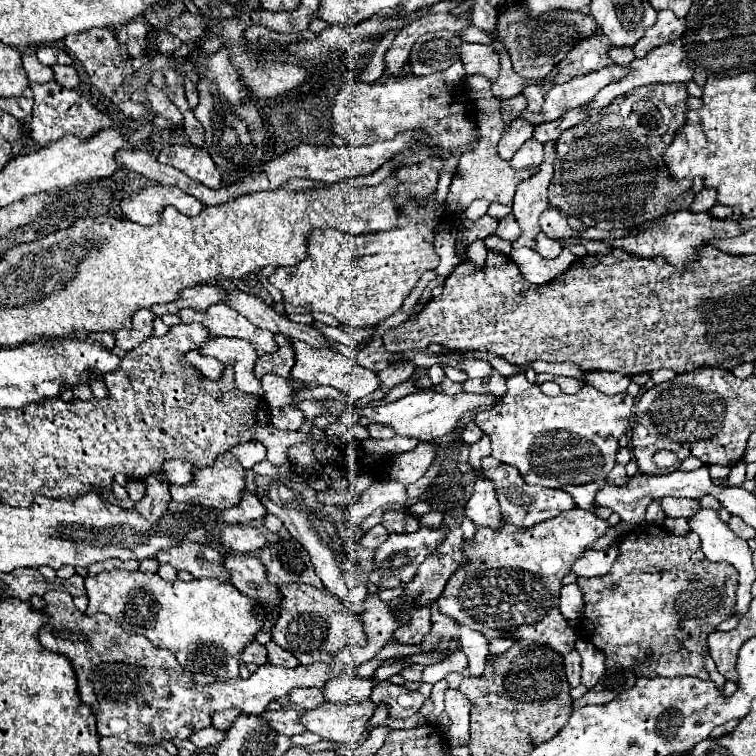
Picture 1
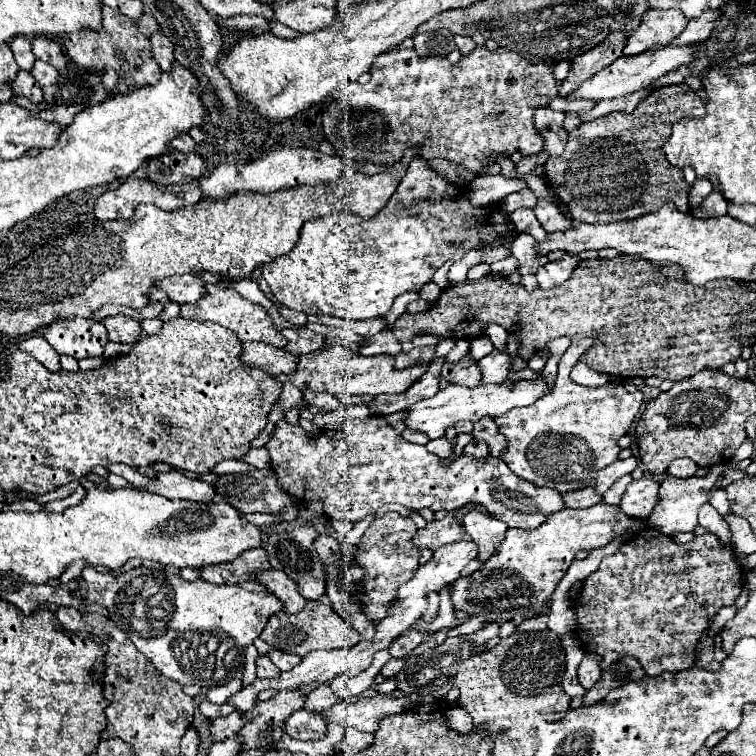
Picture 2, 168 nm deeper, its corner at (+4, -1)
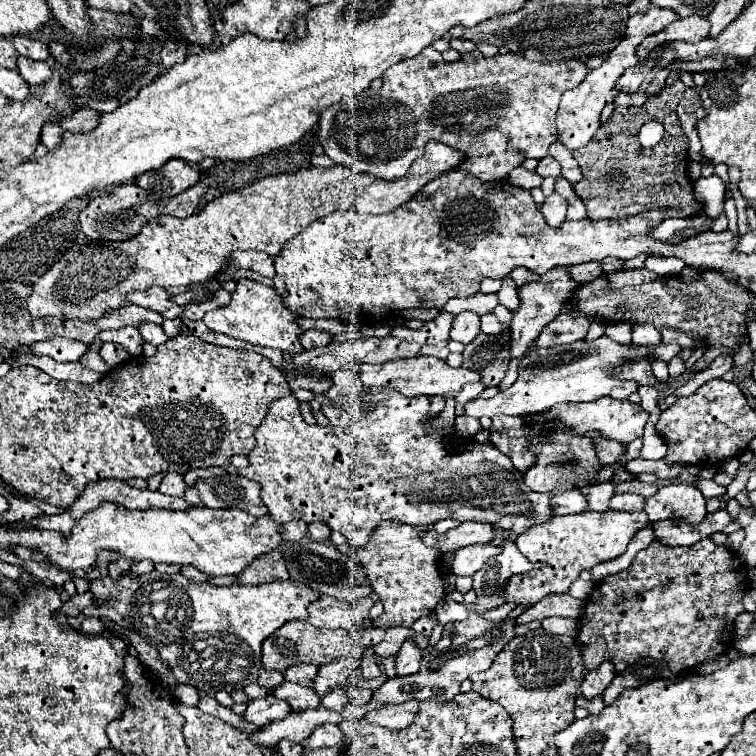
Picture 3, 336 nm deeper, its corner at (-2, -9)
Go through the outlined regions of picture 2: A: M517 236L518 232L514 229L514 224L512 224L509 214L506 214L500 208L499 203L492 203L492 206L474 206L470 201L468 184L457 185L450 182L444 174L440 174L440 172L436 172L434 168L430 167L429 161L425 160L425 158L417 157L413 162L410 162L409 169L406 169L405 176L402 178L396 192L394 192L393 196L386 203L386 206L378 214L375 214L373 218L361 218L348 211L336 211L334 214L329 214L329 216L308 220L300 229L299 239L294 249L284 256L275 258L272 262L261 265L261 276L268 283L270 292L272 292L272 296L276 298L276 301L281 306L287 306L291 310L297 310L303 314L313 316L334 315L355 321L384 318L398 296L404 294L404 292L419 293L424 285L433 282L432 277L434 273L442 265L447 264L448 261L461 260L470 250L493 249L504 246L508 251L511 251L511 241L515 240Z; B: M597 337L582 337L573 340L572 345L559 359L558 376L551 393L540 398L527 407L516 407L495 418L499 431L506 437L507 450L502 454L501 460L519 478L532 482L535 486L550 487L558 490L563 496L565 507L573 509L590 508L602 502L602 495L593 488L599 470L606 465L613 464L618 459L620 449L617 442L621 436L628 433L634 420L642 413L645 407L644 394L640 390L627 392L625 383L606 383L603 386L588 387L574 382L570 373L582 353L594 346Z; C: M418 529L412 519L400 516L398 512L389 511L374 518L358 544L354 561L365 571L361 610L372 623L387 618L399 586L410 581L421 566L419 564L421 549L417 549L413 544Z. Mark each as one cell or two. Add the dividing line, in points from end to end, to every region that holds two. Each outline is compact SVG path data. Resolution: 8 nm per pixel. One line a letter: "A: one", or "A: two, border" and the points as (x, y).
A: one
B: two, border (592, 486), (572, 489), (563, 495)
C: one

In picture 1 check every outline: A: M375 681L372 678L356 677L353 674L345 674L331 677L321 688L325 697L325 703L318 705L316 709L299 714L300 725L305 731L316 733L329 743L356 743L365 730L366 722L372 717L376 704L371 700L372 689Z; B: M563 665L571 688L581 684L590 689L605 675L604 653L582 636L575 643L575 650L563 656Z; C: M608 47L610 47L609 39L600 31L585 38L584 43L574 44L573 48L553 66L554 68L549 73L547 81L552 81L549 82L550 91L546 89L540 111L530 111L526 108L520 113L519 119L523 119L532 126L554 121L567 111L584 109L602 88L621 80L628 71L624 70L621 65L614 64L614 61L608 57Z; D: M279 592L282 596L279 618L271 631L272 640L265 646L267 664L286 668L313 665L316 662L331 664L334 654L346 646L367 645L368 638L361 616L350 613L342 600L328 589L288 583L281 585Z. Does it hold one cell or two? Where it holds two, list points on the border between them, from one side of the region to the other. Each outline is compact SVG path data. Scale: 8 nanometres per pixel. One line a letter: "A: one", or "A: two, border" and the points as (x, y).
A: two, border (370, 698), (367, 697), (349, 703), (325, 702)
B: two, border (575, 649), (580, 658), (581, 683)
C: two, border (613, 64), (611, 63), (603, 68), (581, 74), (562, 84), (550, 85)
D: two, border (272, 640), (291, 652), (301, 663)

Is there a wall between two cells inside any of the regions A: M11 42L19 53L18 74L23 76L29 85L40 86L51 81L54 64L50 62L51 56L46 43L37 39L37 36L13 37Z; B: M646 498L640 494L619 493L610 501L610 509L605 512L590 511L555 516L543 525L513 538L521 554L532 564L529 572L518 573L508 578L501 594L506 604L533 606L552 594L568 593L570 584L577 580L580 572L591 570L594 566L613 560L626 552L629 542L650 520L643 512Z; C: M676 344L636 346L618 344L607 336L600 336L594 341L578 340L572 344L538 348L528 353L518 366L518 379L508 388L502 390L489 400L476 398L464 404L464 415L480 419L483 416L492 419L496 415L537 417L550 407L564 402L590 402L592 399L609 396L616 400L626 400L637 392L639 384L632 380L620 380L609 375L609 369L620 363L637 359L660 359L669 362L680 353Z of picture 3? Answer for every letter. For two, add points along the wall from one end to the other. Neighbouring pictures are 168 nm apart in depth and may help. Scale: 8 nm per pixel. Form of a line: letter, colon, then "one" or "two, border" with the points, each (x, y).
A: two, border (19, 57), (34, 60), (49, 61)
B: two, border (610, 509), (626, 511), (642, 512)
C: one

